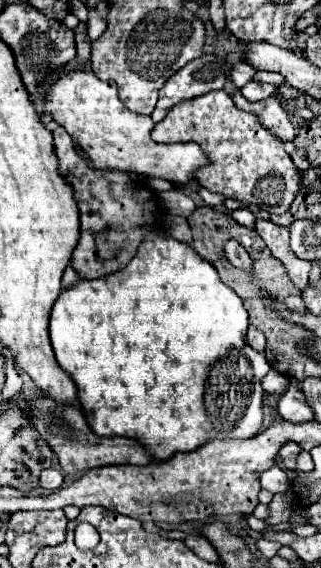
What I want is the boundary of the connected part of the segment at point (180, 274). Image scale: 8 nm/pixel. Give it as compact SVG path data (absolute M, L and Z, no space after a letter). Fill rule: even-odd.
M153 231L153 241L151 241L151 233L145 235L135 257L123 269L119 269L107 277L99 277L99 279L91 279L91 281L81 279L75 285L63 289L51 309L49 335L51 335L51 345L53 345L59 367L65 369L65 373L69 373L69 377L73 379L73 383L77 387L79 403L81 403L81 409L83 409L91 429L101 437L109 437L109 435L133 437L133 439L141 441L151 451L153 459L165 461L175 451L193 451L209 439L227 439L227 437L229 439L249 439L259 433L261 423L263 423L263 395L265 395L265 391L261 387L261 379L267 375L267 371L271 367L263 353L259 353L259 351L247 353L247 347L249 347L245 341L247 327L249 327L249 317L247 317L247 309L243 307L241 297L237 297L237 293L221 281L217 269L207 259L199 257L191 245L177 241L169 233Z

